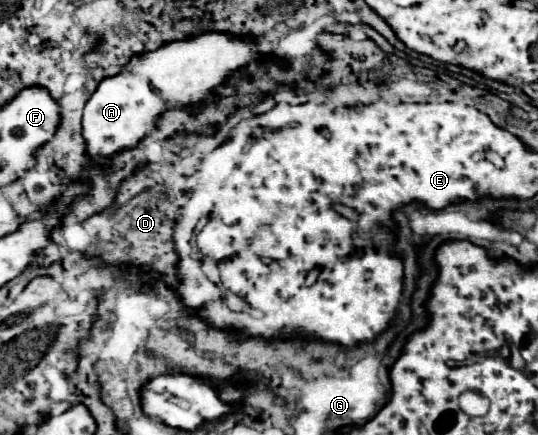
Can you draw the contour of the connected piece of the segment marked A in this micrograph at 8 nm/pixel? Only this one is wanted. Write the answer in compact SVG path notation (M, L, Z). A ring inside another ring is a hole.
M220 32L164 44L156 52L134 56L130 60L130 70L102 80L83 110L82 135L88 144L88 154L100 160L136 146L138 140L154 130L154 124L164 110L182 106L198 108L202 102L214 100L214 96L210 96L212 88L228 82L230 72L246 66L252 58L256 58L256 54L250 36L236 38Z

